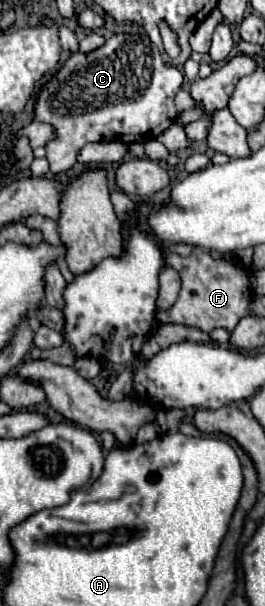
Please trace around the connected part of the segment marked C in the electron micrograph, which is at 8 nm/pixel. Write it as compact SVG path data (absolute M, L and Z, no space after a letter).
M114 33L102 47L82 53L74 51L66 63L42 85L34 103L34 121L42 121L54 127L54 139L46 143L46 159L54 175L68 171L76 163L78 151L90 141L122 141L142 143L156 139L166 127L170 127L178 115L174 97L182 87L182 73L162 61L156 45L150 45L144 33Z

